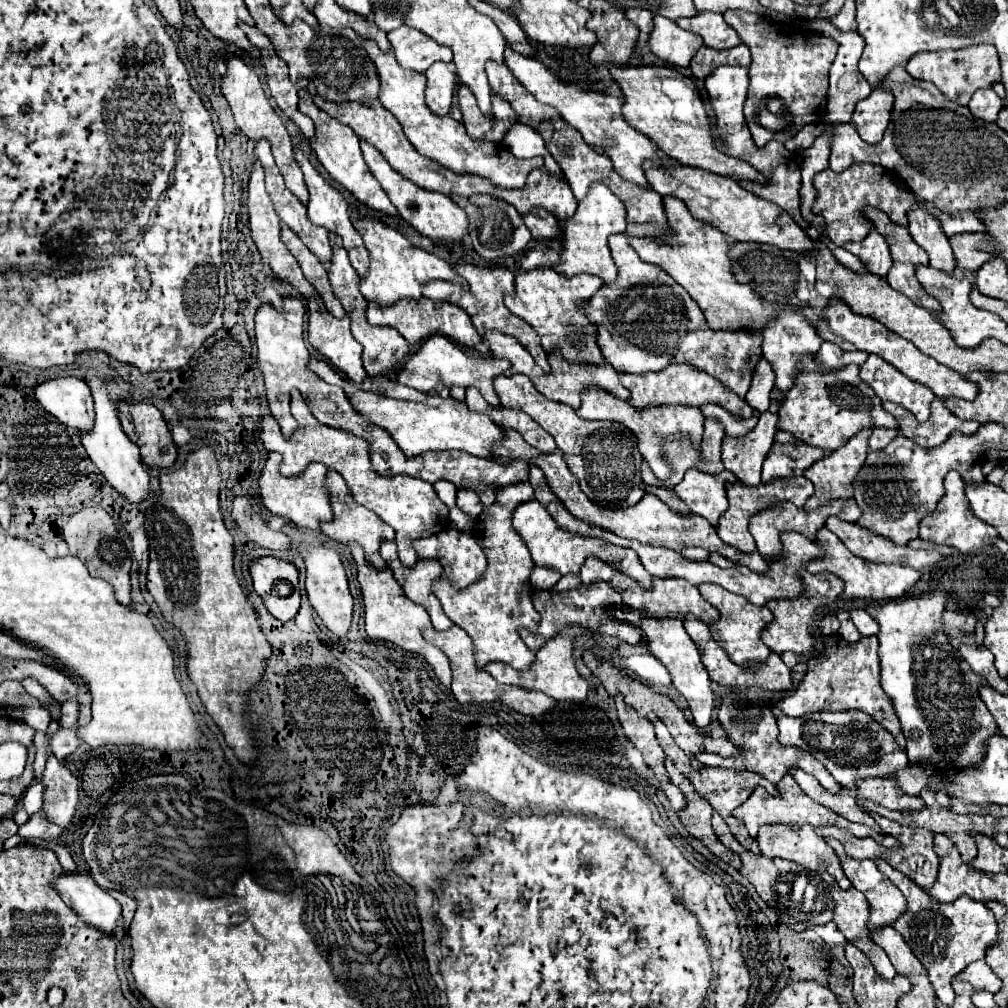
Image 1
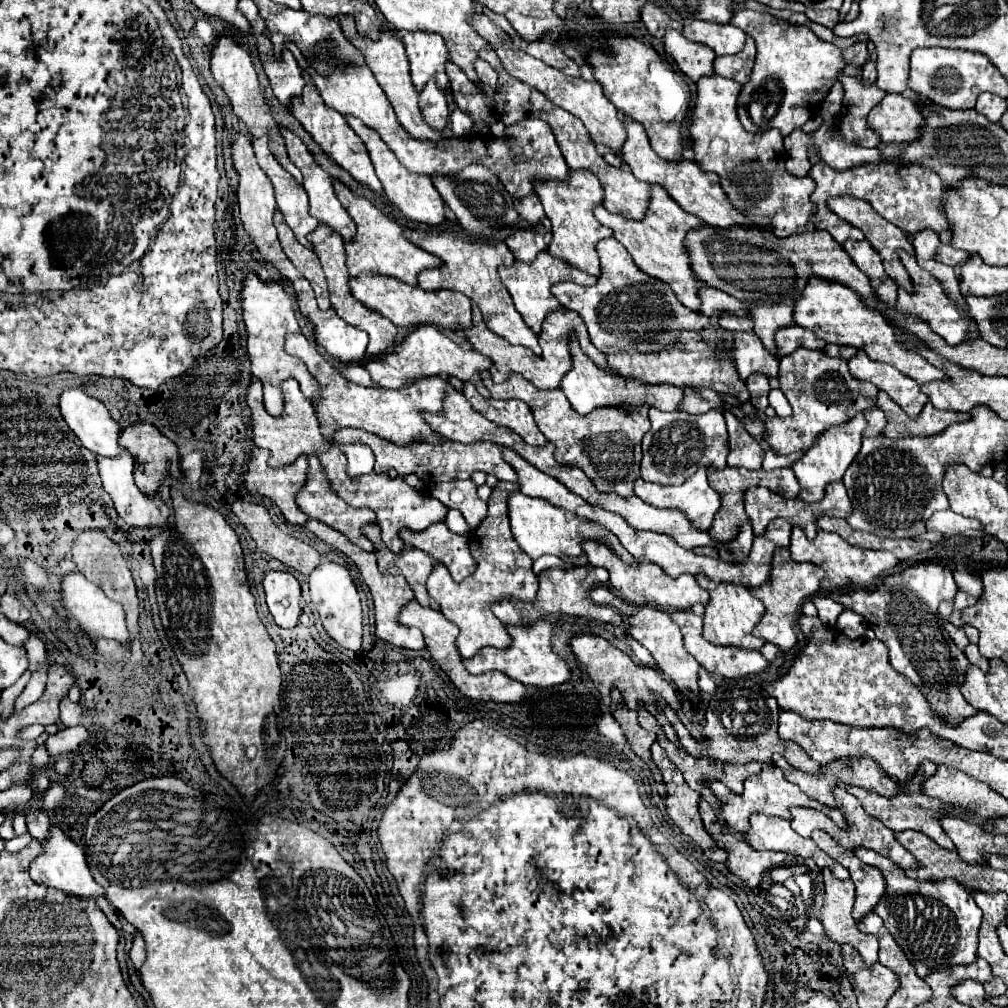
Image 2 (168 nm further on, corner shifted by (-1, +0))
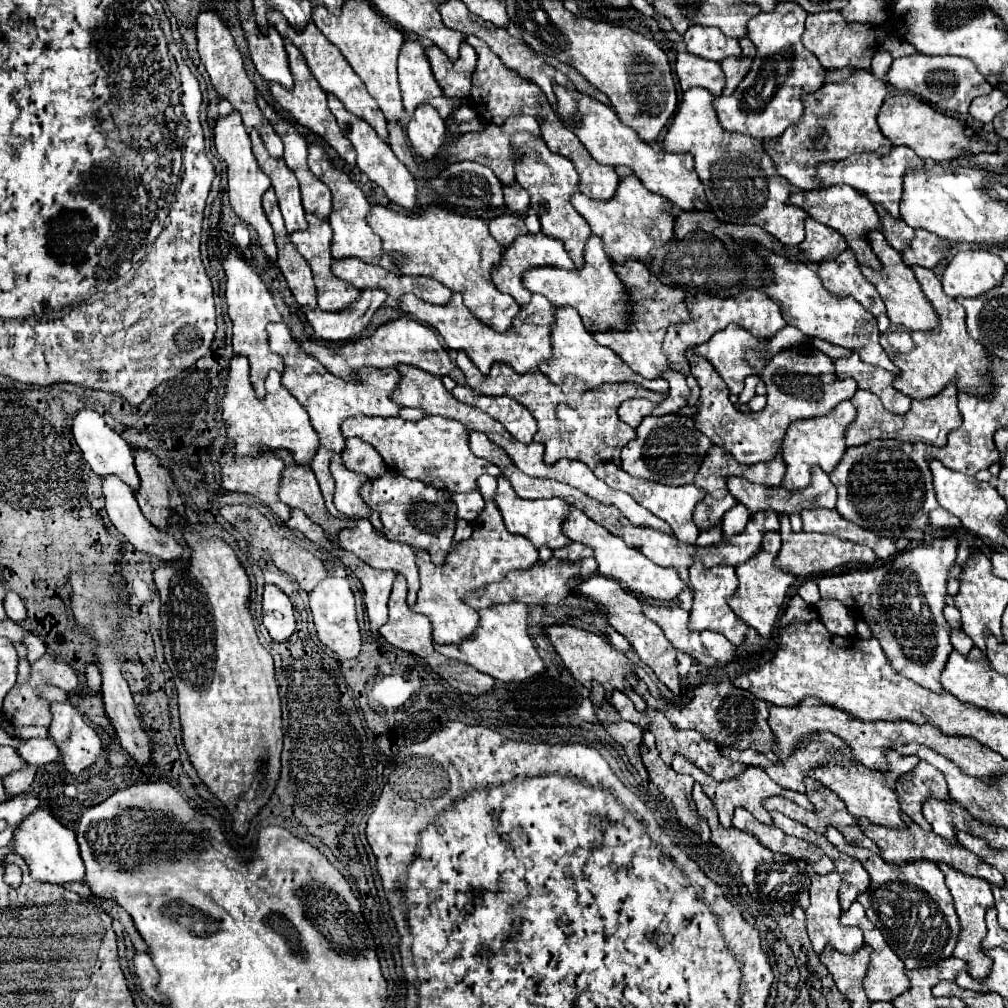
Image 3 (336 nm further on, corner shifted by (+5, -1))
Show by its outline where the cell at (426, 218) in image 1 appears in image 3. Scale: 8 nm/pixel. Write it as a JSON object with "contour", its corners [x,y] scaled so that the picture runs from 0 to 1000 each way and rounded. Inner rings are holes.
{"contour":[[[324,94],[324,96],[326,96],[326,108],[328,108],[328,112],[332,114],[332,118],[334,118],[334,122],[336,122],[336,128],[338,128],[340,134],[350,142],[350,148],[352,148],[352,152],[354,152],[354,166],[356,166],[370,182],[374,182],[376,186],[380,186],[382,191],[384,191],[384,195],[386,195],[390,201],[394,201],[394,203],[398,203],[398,205],[402,205],[402,207],[410,207],[410,205],[412,205],[412,199],[414,199],[414,184],[412,184],[410,174],[404,170],[404,166],[392,156],[390,148],[388,148],[382,140],[376,140],[376,138],[374,138],[372,128],[370,128],[362,118],[356,118],[356,116],[352,116],[352,114],[348,114],[348,112],[340,106],[340,102],[336,102],[336,100],[332,98],[332,94]]]}

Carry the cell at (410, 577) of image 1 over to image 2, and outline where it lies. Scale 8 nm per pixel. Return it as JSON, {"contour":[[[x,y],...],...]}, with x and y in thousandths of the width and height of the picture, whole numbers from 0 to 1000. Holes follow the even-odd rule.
{"contour":[[[362,522],[360,528],[372,542],[372,552],[374,552],[374,560],[376,565],[382,569],[398,569],[404,579],[408,581],[408,585],[412,587],[412,595],[418,601],[436,605],[434,597],[430,597],[430,593],[426,593],[422,577],[430,565],[430,554],[426,550],[422,550],[420,546],[414,544],[402,544],[398,550],[390,550],[380,538],[378,538],[378,528],[376,522]]]}

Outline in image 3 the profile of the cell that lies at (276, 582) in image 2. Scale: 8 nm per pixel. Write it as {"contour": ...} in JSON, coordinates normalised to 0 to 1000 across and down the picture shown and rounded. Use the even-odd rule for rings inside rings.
{"contour":[[[263,580],[261,586],[261,620],[275,638],[287,636],[293,626],[293,608],[289,594],[273,580]]]}

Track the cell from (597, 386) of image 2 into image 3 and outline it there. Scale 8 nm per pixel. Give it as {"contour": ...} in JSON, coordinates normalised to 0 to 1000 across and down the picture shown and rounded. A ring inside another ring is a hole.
{"contour":[[[557,305],[551,309],[551,324],[547,324],[547,360],[537,360],[535,368],[543,372],[549,380],[559,380],[561,374],[572,374],[576,376],[582,384],[594,384],[598,380],[632,380],[640,386],[662,390],[664,380],[660,376],[638,376],[636,372],[630,372],[614,352],[610,352],[604,344],[596,344],[590,340],[588,332],[580,326],[576,320],[574,311],[568,305]]]}

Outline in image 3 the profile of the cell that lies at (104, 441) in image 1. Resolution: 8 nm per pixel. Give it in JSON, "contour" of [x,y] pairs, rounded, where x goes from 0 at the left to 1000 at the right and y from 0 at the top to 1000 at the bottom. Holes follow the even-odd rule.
{"contour":[[[110,471],[110,473],[104,473],[104,475],[102,475],[102,491],[104,491],[104,497],[106,497],[104,505],[106,505],[106,511],[108,511],[110,519],[114,521],[114,525],[116,525],[120,531],[124,531],[124,535],[126,535],[136,547],[142,547],[142,549],[146,549],[146,551],[152,551],[152,553],[156,553],[156,555],[160,555],[160,557],[176,557],[176,555],[182,553],[182,543],[174,537],[172,531],[158,527],[156,523],[152,523],[152,521],[144,515],[144,511],[140,509],[140,505],[138,505],[138,501],[136,501],[136,495],[134,495],[132,487],[130,487],[120,475],[116,475],[116,473],[112,473],[112,471]]]}

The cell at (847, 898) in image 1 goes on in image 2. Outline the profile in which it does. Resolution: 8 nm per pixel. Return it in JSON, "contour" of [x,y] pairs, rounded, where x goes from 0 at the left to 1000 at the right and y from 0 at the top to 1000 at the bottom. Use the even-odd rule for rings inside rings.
{"contour":[[[820,861],[818,871],[818,899],[813,913],[818,919],[820,929],[830,937],[844,937],[858,952],[860,958],[870,956],[870,931],[852,925],[850,915],[844,909],[848,897],[848,879],[844,873],[830,873]]]}

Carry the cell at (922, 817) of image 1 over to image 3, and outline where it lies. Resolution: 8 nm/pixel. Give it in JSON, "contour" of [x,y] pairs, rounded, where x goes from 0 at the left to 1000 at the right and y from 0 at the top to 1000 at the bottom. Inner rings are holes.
{"contour":[[[884,743],[884,745],[880,745],[880,757],[882,757],[880,765],[864,765],[864,763],[856,761],[854,757],[848,757],[848,755],[832,749],[832,751],[820,751],[813,761],[801,765],[801,769],[805,773],[814,775],[818,781],[822,781],[838,797],[840,805],[846,811],[860,811],[868,818],[892,822],[892,820],[898,820],[898,818],[896,818],[896,813],[894,813],[896,805],[892,801],[892,795],[890,795],[888,777],[896,767],[904,765],[912,757],[912,753],[896,751],[896,749],[892,749],[890,745]]]}

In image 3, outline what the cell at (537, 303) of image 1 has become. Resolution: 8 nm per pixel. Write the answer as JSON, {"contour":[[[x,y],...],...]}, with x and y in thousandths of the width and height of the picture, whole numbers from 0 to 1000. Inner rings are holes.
{"contour":[[[527,231],[515,233],[515,237],[511,237],[511,241],[507,241],[507,245],[499,247],[499,255],[497,255],[495,263],[491,263],[487,267],[487,277],[489,277],[491,285],[497,291],[503,291],[503,293],[511,295],[513,301],[519,303],[519,301],[523,301],[527,297],[527,291],[519,285],[517,273],[519,273],[519,269],[523,269],[527,265],[539,265],[539,263],[549,263],[549,265],[557,265],[557,267],[570,267],[568,259],[564,257],[564,253],[559,247],[559,241],[555,241],[555,237],[543,235],[539,231],[533,231],[533,233],[527,233]]]}

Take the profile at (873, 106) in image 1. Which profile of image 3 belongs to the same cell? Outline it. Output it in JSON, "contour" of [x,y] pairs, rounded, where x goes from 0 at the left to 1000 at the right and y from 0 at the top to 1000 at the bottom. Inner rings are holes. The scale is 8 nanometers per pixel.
{"contour":[[[894,92],[894,94],[886,94],[880,96],[874,104],[872,110],[872,126],[874,132],[888,144],[896,144],[906,148],[916,160],[924,158],[924,160],[947,160],[951,156],[957,154],[971,154],[971,152],[987,152],[989,150],[989,142],[981,142],[971,138],[967,132],[957,134],[959,124],[953,118],[941,116],[930,108],[926,108],[922,102],[910,98],[908,94],[902,92]]]}

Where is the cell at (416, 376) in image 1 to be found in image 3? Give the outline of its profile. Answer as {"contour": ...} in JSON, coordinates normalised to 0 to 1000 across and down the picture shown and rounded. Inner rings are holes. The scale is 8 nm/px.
{"contour":[[[287,307],[287,313],[289,313],[289,332],[293,334],[295,340],[299,340],[301,348],[309,354],[313,354],[328,372],[336,374],[336,376],[342,376],[342,378],[348,378],[352,376],[350,368],[356,366],[356,364],[392,364],[396,360],[402,360],[402,362],[410,362],[410,364],[416,364],[420,368],[426,368],[428,372],[445,372],[447,376],[451,376],[455,382],[461,382],[461,374],[457,372],[455,364],[445,356],[445,350],[441,348],[441,344],[436,340],[432,328],[412,316],[404,316],[404,314],[396,314],[396,316],[390,316],[390,318],[384,318],[380,320],[370,332],[364,332],[364,334],[356,334],[348,340],[340,340],[340,342],[318,342],[314,338],[309,338],[309,334],[301,328],[301,320],[299,316],[295,314],[295,311],[291,307]]]}

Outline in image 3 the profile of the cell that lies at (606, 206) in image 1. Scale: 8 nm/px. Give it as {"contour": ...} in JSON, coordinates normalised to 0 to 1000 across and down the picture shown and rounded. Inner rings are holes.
{"contour":[[[511,132],[507,136],[507,144],[511,146],[511,176],[517,186],[521,186],[527,193],[527,205],[533,209],[537,219],[537,229],[541,233],[553,235],[559,239],[563,253],[566,253],[566,259],[572,267],[578,265],[578,243],[582,235],[586,233],[584,221],[568,207],[564,195],[574,188],[574,174],[568,166],[568,162],[563,156],[551,154],[543,148],[539,138],[535,134],[527,132]]]}

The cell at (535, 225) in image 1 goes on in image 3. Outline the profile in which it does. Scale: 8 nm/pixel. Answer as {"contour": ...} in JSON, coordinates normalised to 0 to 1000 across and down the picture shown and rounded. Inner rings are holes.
{"contour":[[[513,180],[509,184],[501,184],[499,193],[501,193],[501,203],[505,209],[519,213],[525,207],[525,193]]]}

